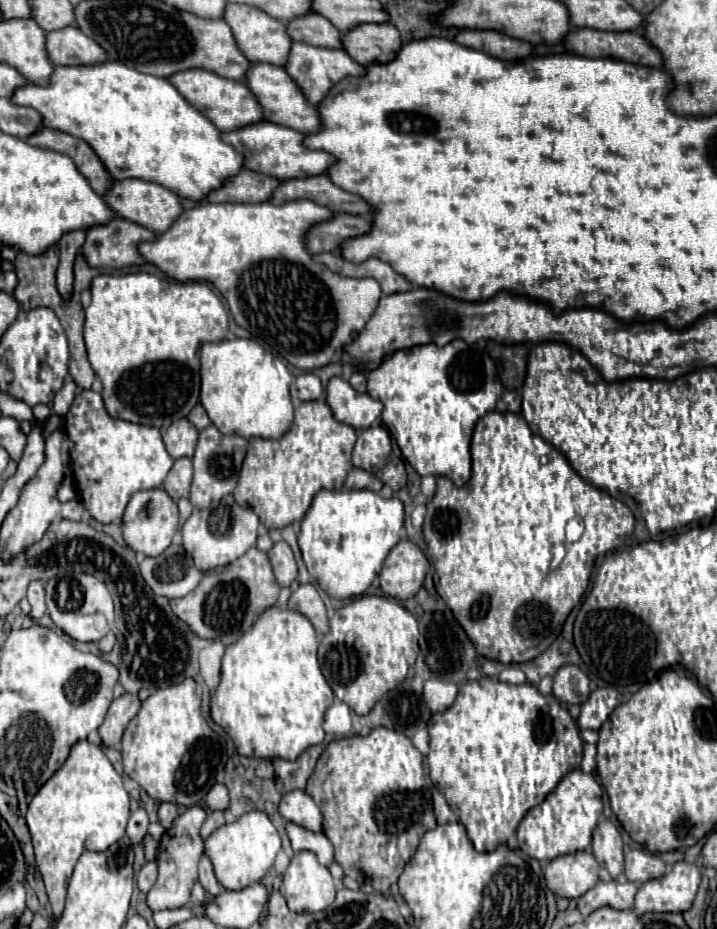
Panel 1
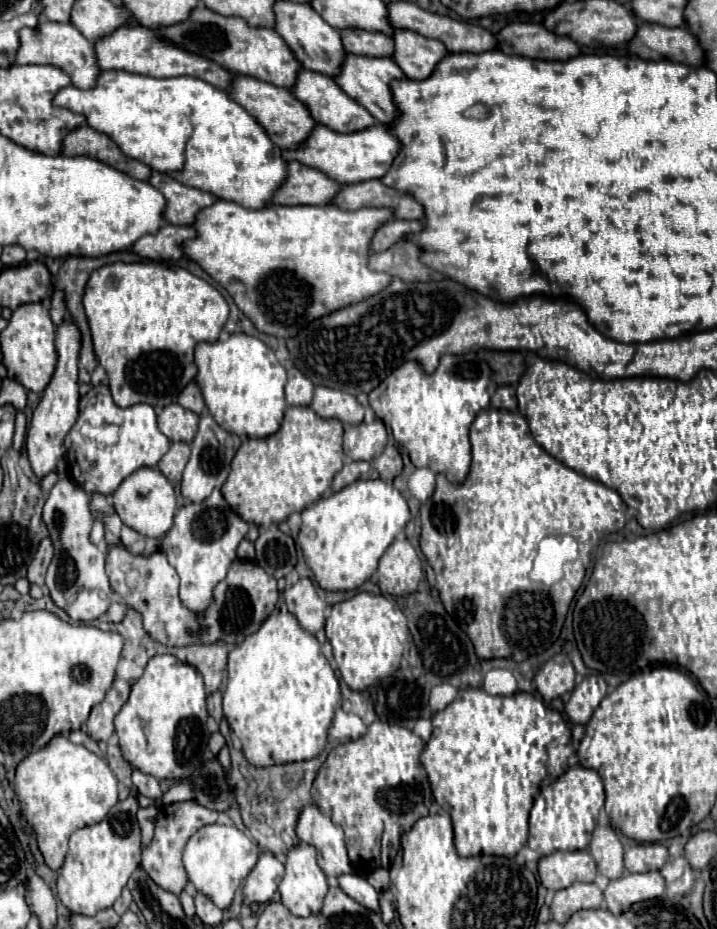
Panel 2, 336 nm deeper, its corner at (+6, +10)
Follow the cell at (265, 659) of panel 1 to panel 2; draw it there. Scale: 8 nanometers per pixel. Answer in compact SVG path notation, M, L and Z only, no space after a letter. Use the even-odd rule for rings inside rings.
M285 610L273 612L255 634L247 636L229 652L227 670L229 682L223 692L223 714L235 736L241 740L243 754L251 764L265 768L271 764L311 760L323 752L327 744L327 730L341 700L339 680L323 656L317 638L305 632L293 614Z

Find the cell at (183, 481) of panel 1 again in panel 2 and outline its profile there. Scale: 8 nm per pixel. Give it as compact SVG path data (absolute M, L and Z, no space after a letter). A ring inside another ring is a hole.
M173 442L169 452L159 460L159 470L171 480L171 482L179 482L183 468L189 460L191 448L187 442Z

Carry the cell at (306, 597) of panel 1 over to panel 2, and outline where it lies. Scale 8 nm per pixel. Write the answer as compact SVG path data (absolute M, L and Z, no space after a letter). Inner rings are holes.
M301 578L297 584L283 592L285 604L289 612L299 620L305 632L319 632L325 626L325 608L327 604L319 598L313 582L309 578Z

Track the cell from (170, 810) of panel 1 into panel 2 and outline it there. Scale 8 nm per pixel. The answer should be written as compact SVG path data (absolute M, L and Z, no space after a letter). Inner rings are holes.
M133 770L133 786L137 788L139 794L143 796L149 796L149 798L155 798L157 802L161 802L161 788L159 788L159 782L157 778L149 776L149 774L143 774L141 770Z

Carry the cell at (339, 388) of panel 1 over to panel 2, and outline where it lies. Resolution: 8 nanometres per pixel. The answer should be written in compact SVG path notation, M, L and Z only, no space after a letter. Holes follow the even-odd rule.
M325 386L315 388L311 410L321 418L335 418L343 424L359 424L365 414L365 408L355 400L355 396Z

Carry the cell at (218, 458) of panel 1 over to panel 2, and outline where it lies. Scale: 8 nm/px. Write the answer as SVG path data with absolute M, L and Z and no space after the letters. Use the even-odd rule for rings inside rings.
M207 414L199 422L199 430L191 442L191 458L183 470L183 484L181 484L181 494L183 498L191 502L203 502L215 488L221 488L221 484L229 476L229 464L231 458L235 456L241 440L235 434L221 434L221 428L215 424L215 420Z

